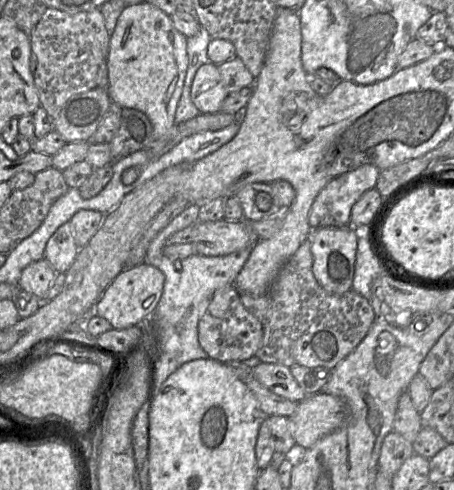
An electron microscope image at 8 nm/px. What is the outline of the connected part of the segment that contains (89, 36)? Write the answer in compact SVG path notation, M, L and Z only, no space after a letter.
M48 7L32 30L30 43L32 53L37 57L33 74L40 106L54 119L73 95L97 87L99 66L103 61L107 63L110 34L99 8L69 14Z

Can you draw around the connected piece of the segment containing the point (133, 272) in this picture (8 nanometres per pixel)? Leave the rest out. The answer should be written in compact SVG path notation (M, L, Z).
M147 263L126 267L105 289L94 306L93 312L105 318L114 329L125 329L149 323L163 293L164 273Z

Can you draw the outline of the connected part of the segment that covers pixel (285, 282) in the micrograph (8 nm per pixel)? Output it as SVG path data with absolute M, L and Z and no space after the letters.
M307 239L282 266L266 294L260 297L240 295L245 308L260 321L263 327L262 343L256 352L256 357L261 362L285 365L289 368L300 365L333 369L360 344L376 320L377 316L369 300L354 290L351 289L344 294L334 294L323 289L314 277L312 264L311 240Z

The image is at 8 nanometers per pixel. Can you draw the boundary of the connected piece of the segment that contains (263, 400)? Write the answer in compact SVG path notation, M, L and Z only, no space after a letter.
M254 376L240 379L244 382L260 404L261 410L266 416L278 415L290 417L297 409L299 402L293 402L279 396L262 385Z

